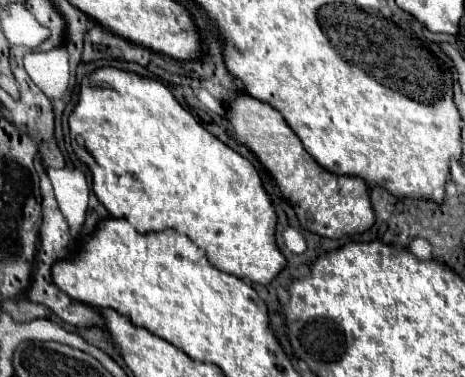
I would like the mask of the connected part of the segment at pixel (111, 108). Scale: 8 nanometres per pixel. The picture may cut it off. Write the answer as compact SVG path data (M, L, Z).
M99 68L95 70L89 78L83 80L83 88L79 94L79 102L75 106L75 110L69 116L69 130L71 130L71 146L75 150L75 154L79 156L79 160L83 164L89 166L93 180L95 180L95 196L99 198L99 202L113 214L113 218L125 218L129 220L135 230L139 234L149 234L149 232L183 232L185 236L189 236L197 246L205 248L209 260L223 272L235 274L247 282L253 284L271 284L273 278L285 268L287 260L285 256L279 252L277 244L275 244L275 226L277 226L277 212L267 196L267 190L263 186L263 180L259 176L259 172L255 170L255 166L243 158L239 152L231 150L229 146L225 146L219 138L215 138L211 132L207 132L177 100L175 96L169 92L167 86L163 86L157 80L149 80L149 78L141 78L137 74L131 72L123 72L117 68Z

